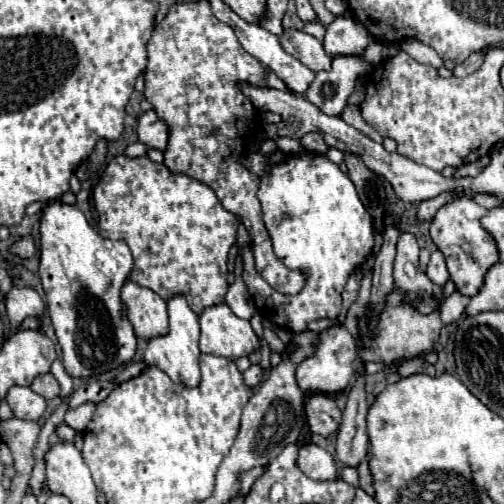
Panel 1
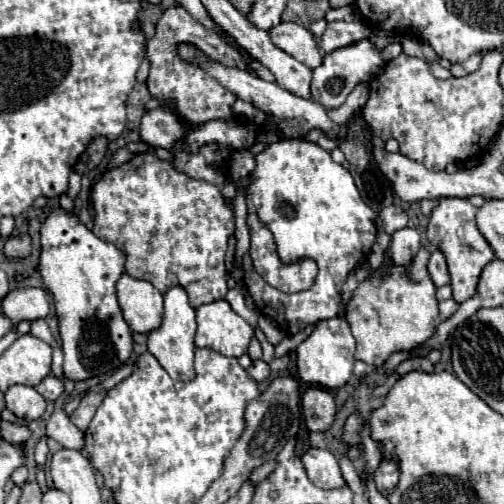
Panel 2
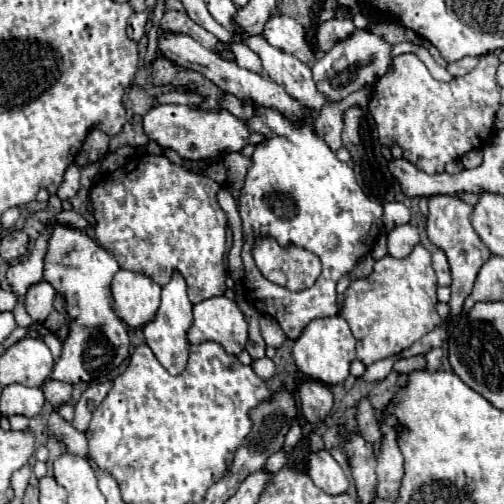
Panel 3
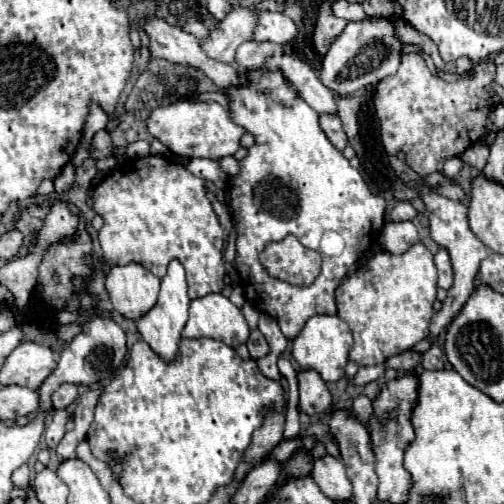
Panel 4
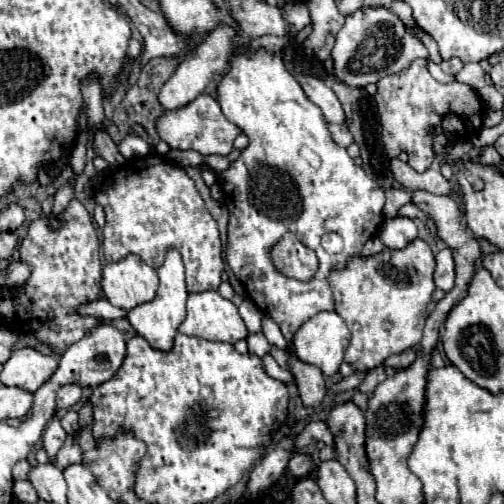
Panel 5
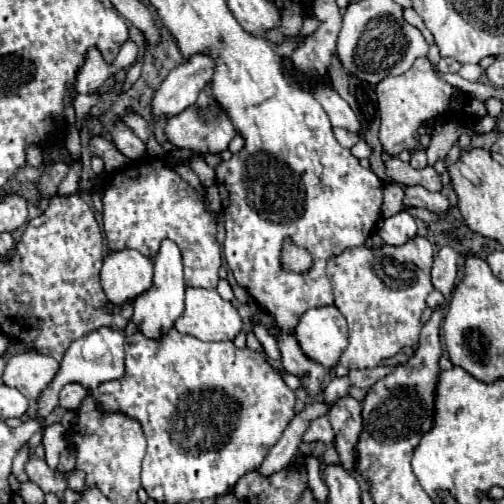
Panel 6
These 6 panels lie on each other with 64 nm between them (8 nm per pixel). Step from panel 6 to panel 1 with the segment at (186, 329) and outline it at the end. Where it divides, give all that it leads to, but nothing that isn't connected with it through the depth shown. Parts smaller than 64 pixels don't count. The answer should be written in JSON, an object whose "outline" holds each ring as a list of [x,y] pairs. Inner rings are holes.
{"outline":[[[228,304],[208,306],[200,312],[200,352],[240,358],[248,356],[254,348],[260,348],[260,340],[254,334],[248,320],[234,316]]]}

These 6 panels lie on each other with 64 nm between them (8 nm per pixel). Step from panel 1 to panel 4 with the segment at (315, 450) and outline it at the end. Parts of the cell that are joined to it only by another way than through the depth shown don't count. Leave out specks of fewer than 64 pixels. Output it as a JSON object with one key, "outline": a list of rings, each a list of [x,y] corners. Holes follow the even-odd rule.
{"outline":[[[324,456],[314,460],[314,470],[310,476],[330,500],[334,502],[352,500],[352,482],[346,476],[346,468],[338,458]]]}

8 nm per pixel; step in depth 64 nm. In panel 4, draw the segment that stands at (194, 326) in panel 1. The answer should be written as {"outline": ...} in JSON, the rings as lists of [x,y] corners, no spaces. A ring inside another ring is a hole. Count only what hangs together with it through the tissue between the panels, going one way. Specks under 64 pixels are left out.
{"outline":[[[170,260],[166,276],[162,278],[162,286],[160,286],[160,294],[158,294],[158,302],[140,318],[134,320],[140,336],[146,340],[146,344],[164,360],[172,360],[178,352],[178,342],[180,342],[180,332],[188,320],[188,304],[190,298],[186,294],[186,276],[184,276],[184,266],[180,264],[180,260]]]}

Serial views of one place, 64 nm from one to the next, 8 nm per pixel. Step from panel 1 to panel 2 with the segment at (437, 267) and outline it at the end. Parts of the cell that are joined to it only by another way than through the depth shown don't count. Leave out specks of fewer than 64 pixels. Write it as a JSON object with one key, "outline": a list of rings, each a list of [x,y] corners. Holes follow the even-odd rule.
{"outline":[[[436,250],[432,256],[430,256],[430,264],[428,264],[428,270],[430,270],[430,276],[434,280],[436,286],[444,286],[444,284],[450,284],[450,274],[448,274],[448,266],[446,266],[446,258],[440,250]]]}

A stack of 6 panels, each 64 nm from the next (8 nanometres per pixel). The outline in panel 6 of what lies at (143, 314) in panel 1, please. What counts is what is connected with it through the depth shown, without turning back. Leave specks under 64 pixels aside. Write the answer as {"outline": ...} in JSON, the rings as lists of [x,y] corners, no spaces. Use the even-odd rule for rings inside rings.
{"outline":[[[132,248],[108,252],[100,270],[100,284],[112,304],[130,302],[152,284],[152,260]]]}

